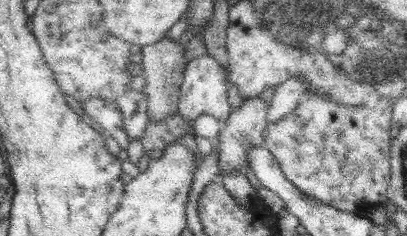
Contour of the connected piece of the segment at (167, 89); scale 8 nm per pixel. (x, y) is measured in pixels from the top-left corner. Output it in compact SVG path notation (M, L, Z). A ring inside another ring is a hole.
M166 37L140 47L140 64L137 67L138 73L145 78L145 85L141 89L147 96L147 119L152 122L160 121L176 113L178 89L186 64L185 51L184 45Z

